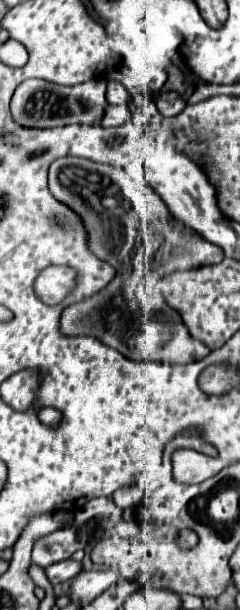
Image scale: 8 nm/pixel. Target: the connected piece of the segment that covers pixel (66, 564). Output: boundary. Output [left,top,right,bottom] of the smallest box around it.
[45,560,83,584]

